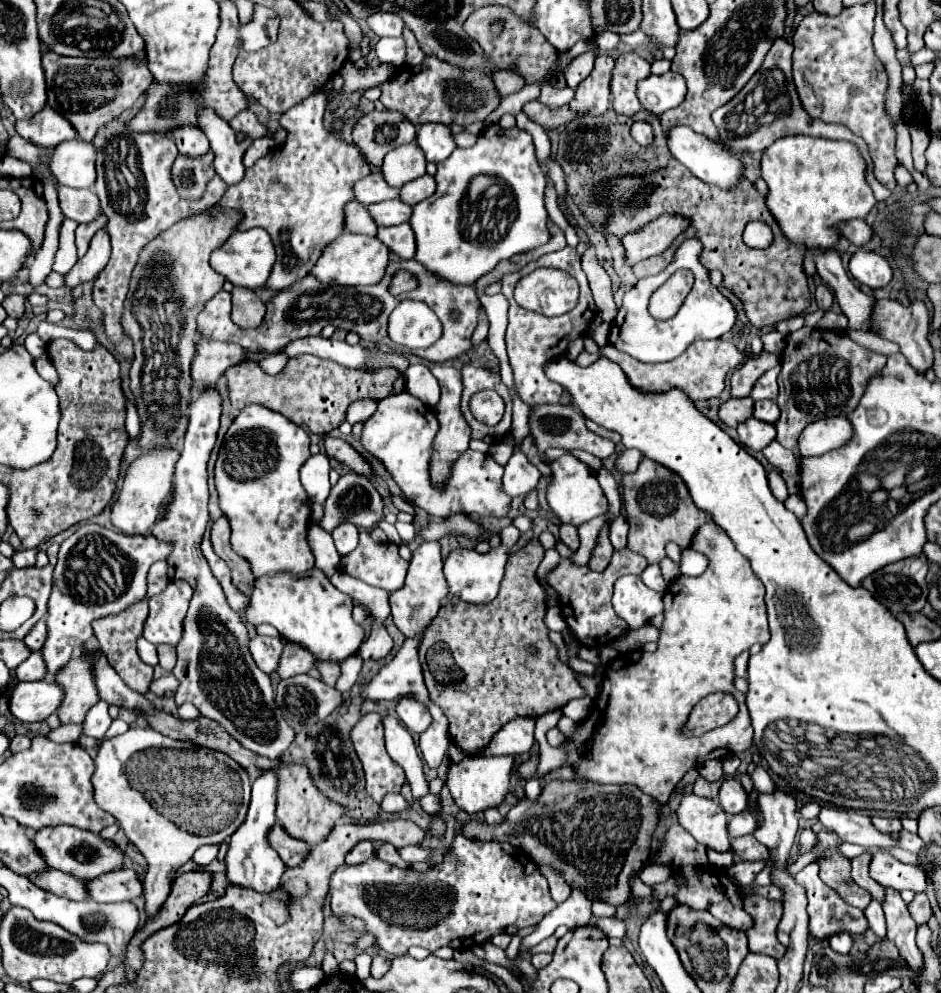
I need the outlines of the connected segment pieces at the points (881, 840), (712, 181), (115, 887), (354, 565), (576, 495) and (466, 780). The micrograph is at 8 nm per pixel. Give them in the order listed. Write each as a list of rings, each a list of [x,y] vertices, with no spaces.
[[[824,805],[818,815],[824,829],[836,833],[842,841],[856,843],[862,847],[894,847],[896,839],[888,833],[874,829],[870,817],[860,809],[844,809],[834,805]]]
[[[674,127],[668,133],[668,147],[672,155],[692,171],[692,175],[696,175],[708,185],[716,185],[720,189],[734,189],[744,179],[744,165],[732,151],[700,133],[694,133],[690,127]]]
[[[118,869],[104,873],[92,881],[86,881],[90,899],[98,903],[120,903],[134,901],[142,893],[142,879],[134,869]]]
[[[366,531],[360,533],[358,547],[340,559],[340,565],[350,577],[384,591],[400,589],[408,571],[408,561],[398,555],[398,545],[374,543]]]
[[[564,453],[560,459],[550,461],[550,467],[552,467],[554,481],[548,487],[548,503],[562,523],[582,525],[582,523],[608,511],[608,501],[606,501],[606,497],[604,497],[604,493],[596,481],[596,477],[588,469],[588,465],[578,461],[574,455]]]
[[[500,755],[500,757],[464,757],[460,763],[452,763],[452,767],[448,769],[448,777],[446,777],[446,785],[452,793],[454,803],[458,805],[458,809],[470,817],[492,809],[492,807],[500,807],[508,795],[510,789],[510,777],[512,771],[516,767],[516,757],[514,755]]]

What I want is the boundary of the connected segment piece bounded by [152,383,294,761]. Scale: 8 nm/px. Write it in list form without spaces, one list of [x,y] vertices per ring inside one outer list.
[[[212,383],[190,403],[190,423],[174,475],[174,501],[152,529],[156,539],[172,545],[172,553],[168,555],[168,575],[186,579],[194,589],[184,619],[184,635],[176,645],[178,663],[172,673],[180,685],[174,699],[176,705],[186,701],[194,703],[204,717],[220,723],[246,749],[280,761],[282,753],[294,741],[294,729],[286,723],[274,703],[270,677],[254,665],[248,651],[248,629],[242,617],[228,605],[220,583],[214,579],[200,553],[200,541],[208,525],[208,459],[216,443],[220,413],[222,397],[216,383]]]

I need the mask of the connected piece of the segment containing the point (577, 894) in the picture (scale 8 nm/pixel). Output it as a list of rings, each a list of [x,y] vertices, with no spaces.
[[[572,889],[570,897],[568,897],[564,903],[560,903],[552,913],[548,913],[548,915],[536,925],[536,931],[534,931],[532,935],[524,937],[522,949],[530,949],[530,947],[534,947],[536,943],[540,943],[542,939],[550,937],[550,935],[556,931],[556,927],[560,927],[560,925],[566,925],[566,927],[570,927],[570,929],[588,925],[590,915],[592,915],[590,905],[592,905],[592,901],[588,899],[588,895],[584,895],[580,889]]]

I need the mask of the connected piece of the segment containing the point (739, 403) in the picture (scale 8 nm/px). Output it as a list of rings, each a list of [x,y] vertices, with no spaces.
[[[750,397],[748,399],[730,399],[720,405],[720,419],[728,427],[738,427],[740,423],[744,423],[746,419],[752,417],[752,407],[754,407],[754,401]]]

